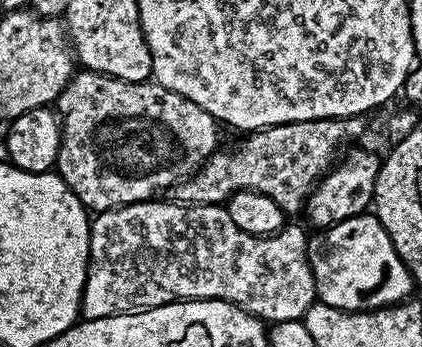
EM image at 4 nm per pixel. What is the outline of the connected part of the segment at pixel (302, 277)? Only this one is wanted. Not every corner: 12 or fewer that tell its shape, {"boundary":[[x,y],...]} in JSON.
{"boundary":[[171,198],[95,213],[85,320],[317,303],[309,233]]}

